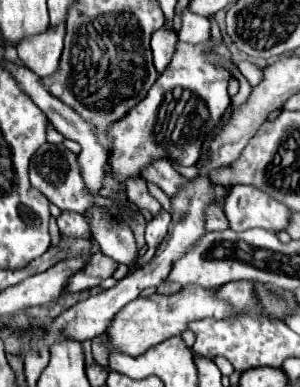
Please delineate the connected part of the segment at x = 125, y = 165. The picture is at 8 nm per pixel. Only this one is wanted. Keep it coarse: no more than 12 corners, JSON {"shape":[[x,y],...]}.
{"shape":[[178,42],[148,96],[106,130],[120,184],[198,162],[230,74]]}

